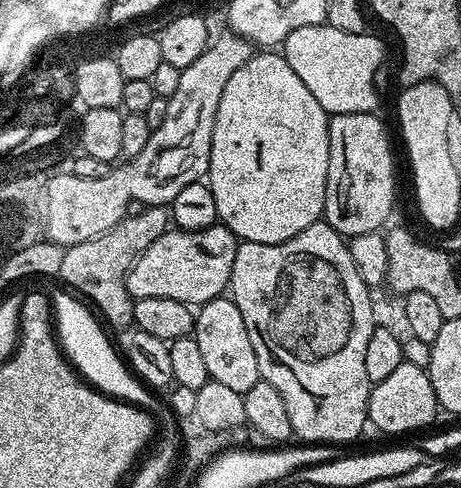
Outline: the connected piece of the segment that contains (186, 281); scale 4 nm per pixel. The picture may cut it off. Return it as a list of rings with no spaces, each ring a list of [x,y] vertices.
[[[220,223],[205,229],[171,227],[129,269],[129,293],[135,299],[175,299],[190,307],[206,305],[228,290],[238,244],[238,237]]]

